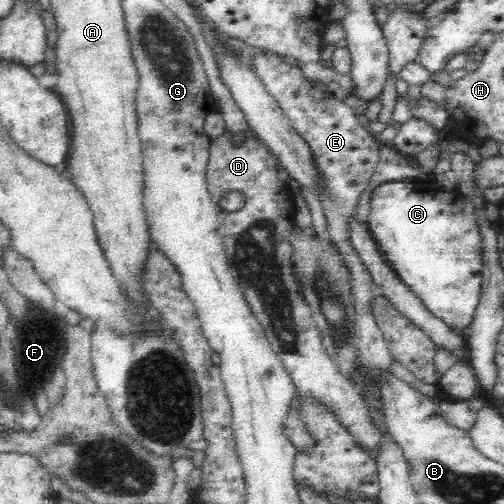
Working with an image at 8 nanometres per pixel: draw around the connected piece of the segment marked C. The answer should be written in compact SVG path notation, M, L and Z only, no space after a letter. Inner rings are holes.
M424 180L390 181L376 188L366 221L386 259L392 263L398 276L422 299L424 306L448 326L466 332L476 316L483 282L478 225L470 205L458 192L442 190L437 184Z

